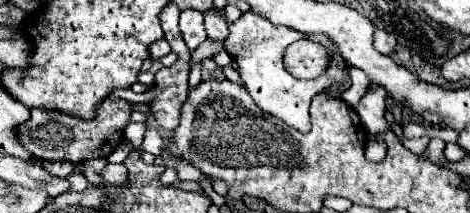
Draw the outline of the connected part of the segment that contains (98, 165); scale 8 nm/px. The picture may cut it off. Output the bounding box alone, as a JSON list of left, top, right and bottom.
[83,159,107,187]

